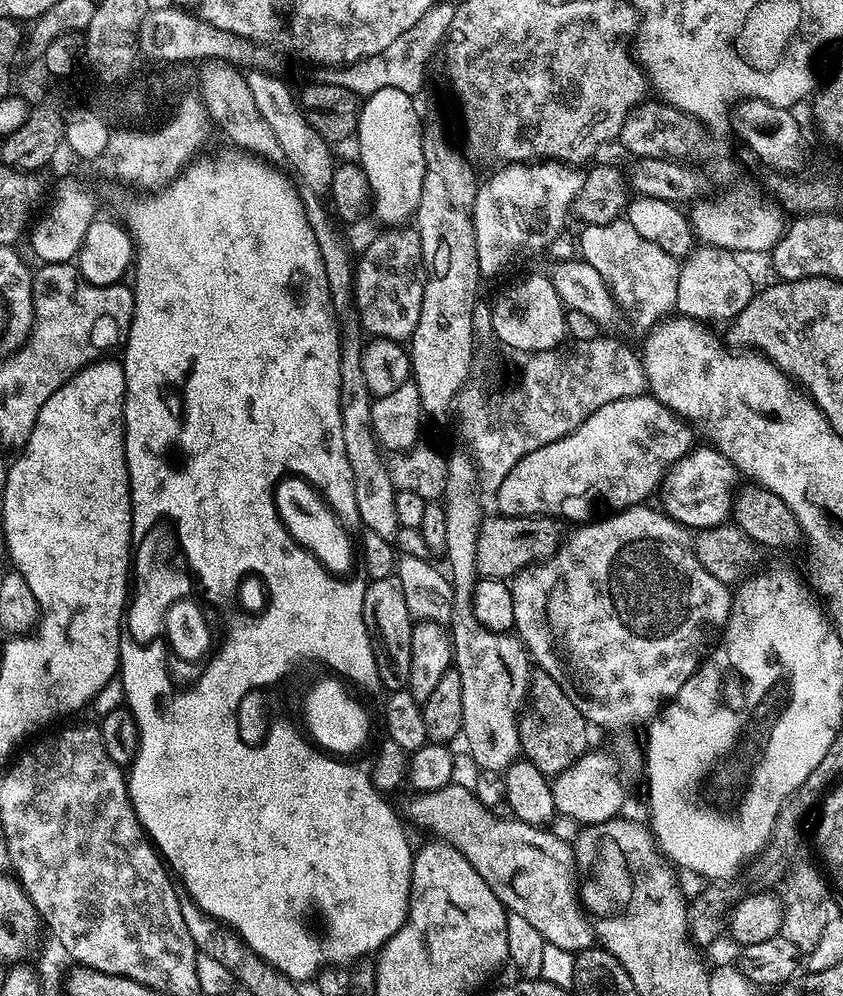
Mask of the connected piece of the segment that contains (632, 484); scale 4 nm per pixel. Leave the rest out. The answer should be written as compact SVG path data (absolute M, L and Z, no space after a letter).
M650 394L643 396L635 396L634 398L618 398L618 402L606 402L606 406L602 406L598 410L594 410L594 414L590 414L590 418L586 418L586 422L582 422L582 426L578 426L570 434L566 434L561 440L550 442L546 446L542 446L538 450L534 450L530 454L526 454L526 458L522 458L514 466L514 470L509 473L503 474L499 477L500 485L496 488L496 508L495 511L502 516L550 516L553 518L561 518L565 516L568 520L576 520L575 522L584 522L589 519L588 511L592 508L592 503L595 500L604 499L609 504L609 509L623 510L625 508L635 508L643 505L644 500L648 495L655 493L657 489L664 483L664 475L671 470L692 451L694 441L692 441L693 425L679 416L678 413L672 412L671 409L666 407L662 402L658 402Z

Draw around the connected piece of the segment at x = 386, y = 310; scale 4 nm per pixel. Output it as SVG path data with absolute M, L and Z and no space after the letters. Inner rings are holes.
M404 226L401 227L400 229L397 230L392 230L396 232L386 232L382 236L376 236L373 238L372 241L369 242L368 245L365 246L364 248L364 253L361 254L360 258L358 256L358 259L355 261L355 284L353 286L353 294L355 297L355 307L356 307L356 312L357 312L357 318L360 320L360 327L363 329L365 333L369 337L375 338L377 340L399 340L401 342L408 342L411 341L412 335L414 334L414 330L418 326L418 314L422 314L422 298L424 297L424 277L426 275L425 270L424 270L424 251L422 250L422 242L420 241L420 235L417 234L415 227L412 226Z

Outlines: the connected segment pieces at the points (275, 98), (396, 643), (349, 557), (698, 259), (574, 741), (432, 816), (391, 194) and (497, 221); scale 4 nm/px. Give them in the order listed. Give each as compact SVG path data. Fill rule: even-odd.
M248 72L247 80L255 105L267 125L278 138L278 146L282 148L284 159L292 164L309 191L327 193L333 182L333 170L336 161L326 141L316 133L316 128L307 120L304 108L298 103L297 97L276 76L268 72Z
M395 574L369 583L364 603L364 619L367 620L372 633L372 646L376 650L376 665L381 685L388 688L389 693L405 691L410 678L410 640L414 617L406 606L402 582Z
M290 474L276 484L273 496L287 532L333 575L347 575L354 558L352 542L320 493L307 480Z
M699 248L680 264L675 311L681 317L695 322L713 320L714 323L723 325L742 314L742 310L746 310L746 306L752 301L752 280L748 277L747 270L736 261L739 259L727 248Z
M533 671L530 707L520 721L520 747L528 761L538 766L538 770L544 776L563 776L570 766L574 766L585 752L589 751L588 731L588 720L582 714L582 710L578 710L578 706L574 706L574 702L566 698L566 690L562 690L562 686L558 686L558 682L550 678L550 674Z
M450 783L436 791L419 793L410 806L411 818L420 826L432 830L432 834L459 849L460 853L482 875L499 901L513 915L525 918L534 930L542 934L545 943L558 946L573 954L595 945L596 928L580 905L580 872L576 863L575 847L546 828L505 816L496 818L467 785Z
M378 90L380 96L376 96L376 100L371 97L372 104L364 100L363 105L368 107L368 112L359 109L358 114L364 118L364 148L362 156L363 163L376 164L376 176L374 172L374 192L380 196L384 196L384 208L388 211L388 216L393 220L393 225L404 226L415 217L416 207L422 198L422 186L426 178L426 158L424 157L424 146L426 140L416 140L416 132L412 132L412 110L418 106L417 101L404 100L404 96L400 96L402 90L396 92L384 92Z
M556 162L533 164L509 164L497 169L488 181L477 189L472 207L472 225L475 234L475 254L483 277L494 276L528 256L542 254L553 241L563 235L567 218L570 218L574 200L583 186L583 177L574 178L575 172L569 165Z

